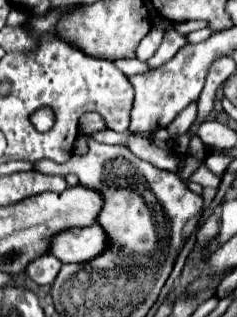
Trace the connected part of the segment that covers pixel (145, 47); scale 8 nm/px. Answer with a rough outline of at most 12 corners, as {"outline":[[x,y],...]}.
{"outline":[[159,18],[135,50],[137,60],[157,52],[171,22]]}

